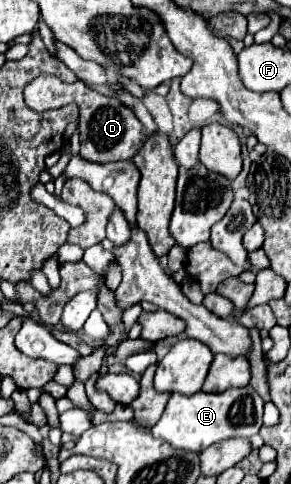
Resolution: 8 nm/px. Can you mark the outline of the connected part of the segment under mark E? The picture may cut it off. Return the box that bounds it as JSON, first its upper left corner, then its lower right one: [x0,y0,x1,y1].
[152,387,264,453]

